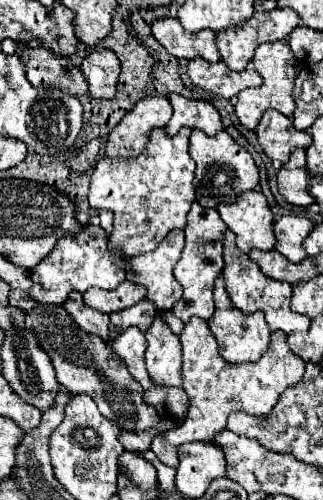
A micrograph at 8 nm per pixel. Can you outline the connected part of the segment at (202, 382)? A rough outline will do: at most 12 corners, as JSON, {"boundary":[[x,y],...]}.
{"boundary":[[206,320],[178,338],[190,412],[152,444],[208,442],[230,412],[266,416],[304,376],[284,332],[254,364],[226,362]]}

